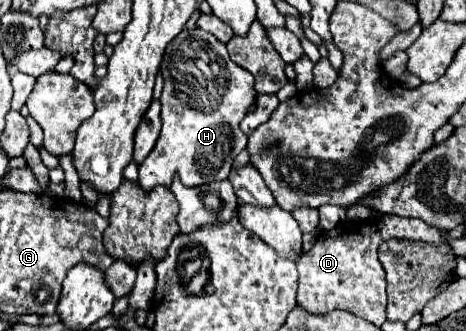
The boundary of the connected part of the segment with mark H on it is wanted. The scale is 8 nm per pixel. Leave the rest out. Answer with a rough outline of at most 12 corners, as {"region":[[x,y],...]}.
{"region":[[205,30],[163,56],[143,190],[227,180],[255,82]]}

